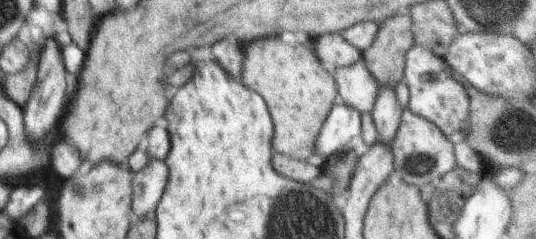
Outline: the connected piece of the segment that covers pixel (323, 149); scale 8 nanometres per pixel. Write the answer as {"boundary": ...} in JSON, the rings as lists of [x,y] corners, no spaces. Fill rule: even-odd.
{"boundary":[[[337,102],[317,141],[315,154],[329,159],[333,153],[343,152],[361,135],[360,112],[344,102]]]}

